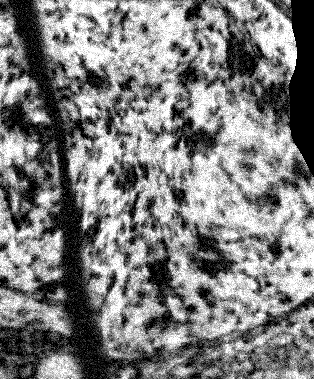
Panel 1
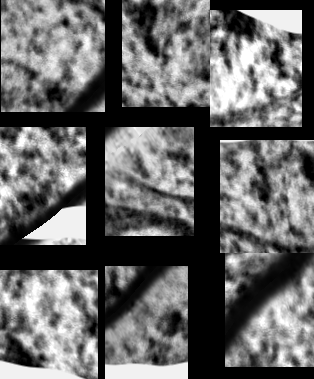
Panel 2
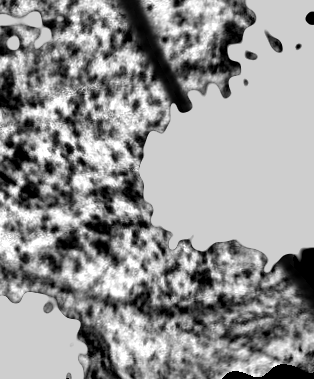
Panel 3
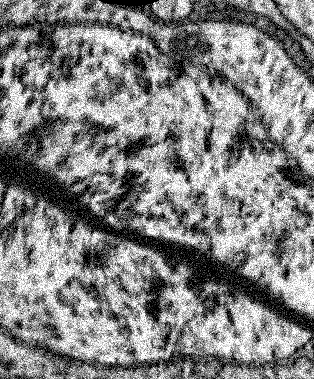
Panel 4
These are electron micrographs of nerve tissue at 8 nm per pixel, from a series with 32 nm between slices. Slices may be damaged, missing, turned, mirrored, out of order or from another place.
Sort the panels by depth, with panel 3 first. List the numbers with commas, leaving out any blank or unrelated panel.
3, 1, 2, 4

